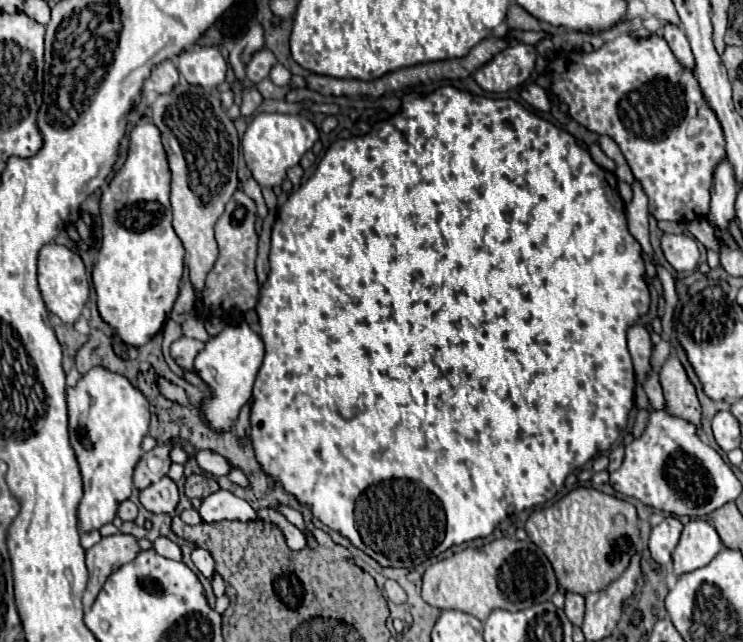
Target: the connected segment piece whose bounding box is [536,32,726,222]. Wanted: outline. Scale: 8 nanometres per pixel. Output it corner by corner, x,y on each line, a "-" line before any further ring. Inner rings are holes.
624,32
618,38
606,42
600,50
590,54
560,54
554,60
544,60
542,56
538,56
536,66
540,72
550,74
552,92
568,104
570,116
576,122
584,124
588,130
596,134
606,134
612,140
616,140
634,178
640,180
644,192
648,194
648,208
656,220
692,222
708,214
712,174
718,162
726,158
722,126
714,110
708,106
694,72
684,70
680,66
678,58
672,54
670,46
664,42
662,36
652,34
648,38
634,38
-
686,118
704,120
700,136
688,134
684,126

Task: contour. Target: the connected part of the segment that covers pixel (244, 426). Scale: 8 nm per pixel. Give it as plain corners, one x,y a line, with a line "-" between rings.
251,397
250,400
241,409
239,417
235,422
234,428
237,438
244,437
246,435
246,430
250,427
249,417
252,401
253,398

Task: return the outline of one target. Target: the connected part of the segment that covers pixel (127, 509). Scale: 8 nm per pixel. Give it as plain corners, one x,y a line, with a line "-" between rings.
132,500
120,502
120,506
118,506
118,516
120,516
122,520
134,520
136,514
138,514
138,508
136,508
136,504
134,504

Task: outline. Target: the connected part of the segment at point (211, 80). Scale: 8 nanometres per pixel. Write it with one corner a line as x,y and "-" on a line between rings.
194,48
176,58
178,72
194,86
216,88
226,78
226,60
218,48

